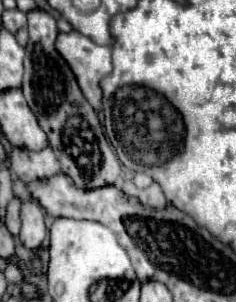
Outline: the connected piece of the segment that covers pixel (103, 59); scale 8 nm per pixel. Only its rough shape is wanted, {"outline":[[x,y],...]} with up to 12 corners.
{"outline":[[72,30],[56,50],[86,100],[102,108],[100,80],[112,72],[112,48]]}

